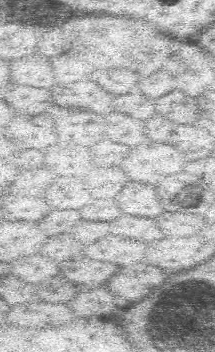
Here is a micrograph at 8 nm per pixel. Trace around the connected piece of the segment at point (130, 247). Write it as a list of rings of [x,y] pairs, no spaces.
[[[106,233],[101,241],[93,245],[85,245],[83,251],[91,259],[107,259],[109,263],[117,263],[121,267],[133,265],[137,261],[143,261],[147,243],[143,241],[131,241],[131,238],[123,239],[121,236]]]

